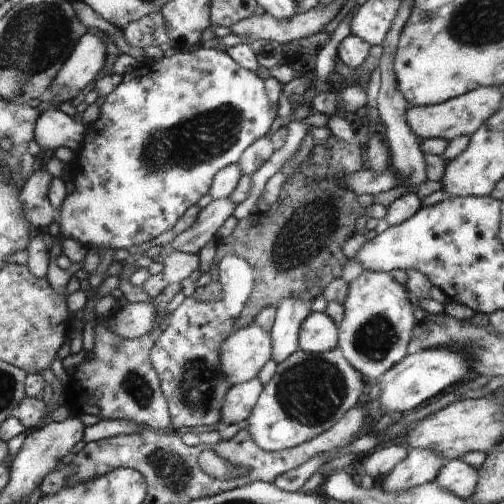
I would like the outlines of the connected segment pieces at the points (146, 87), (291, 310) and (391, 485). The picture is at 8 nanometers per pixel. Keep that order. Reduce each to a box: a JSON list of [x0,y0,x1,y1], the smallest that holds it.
[[55,48,278,249],[270,296,311,364],[378,447,446,493]]

